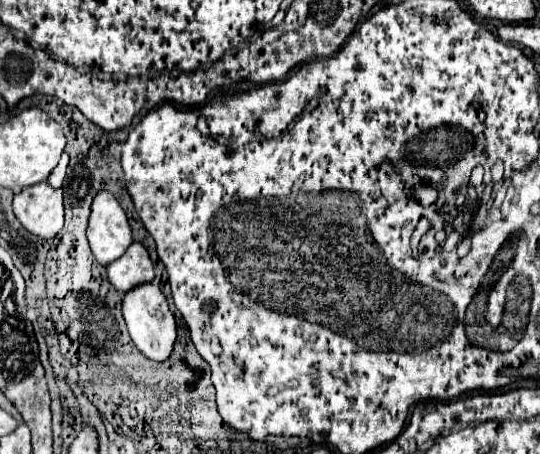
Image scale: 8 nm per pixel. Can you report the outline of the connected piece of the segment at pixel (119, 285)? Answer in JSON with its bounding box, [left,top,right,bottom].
[108,242,154,294]

